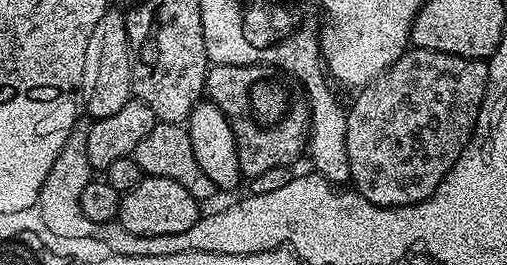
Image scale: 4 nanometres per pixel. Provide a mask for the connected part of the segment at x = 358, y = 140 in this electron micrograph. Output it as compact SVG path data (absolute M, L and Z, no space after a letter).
M409 48L392 66L392 69L380 75L370 86L365 86L355 95L356 103L347 107L346 113L346 156L350 160L350 182L356 193L361 194L370 204L375 206L413 206L425 202L442 184L450 168L458 160L458 156L466 148L466 144L476 131L476 121L488 91L488 62L482 58L463 58L457 54L447 54L441 50L418 50Z

